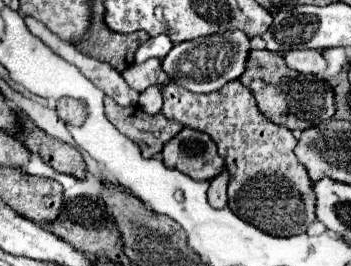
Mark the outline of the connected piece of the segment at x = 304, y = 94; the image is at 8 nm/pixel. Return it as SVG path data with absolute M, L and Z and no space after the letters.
M250 50L246 72L238 80L254 94L258 110L274 124L290 130L306 130L334 116L334 92L330 84L312 74L300 74L292 68L286 68L284 56L280 54L268 50Z

